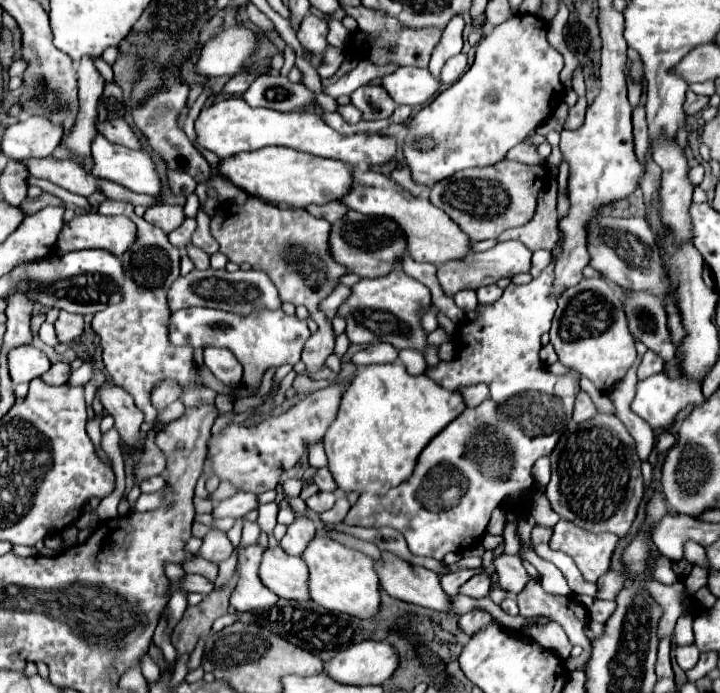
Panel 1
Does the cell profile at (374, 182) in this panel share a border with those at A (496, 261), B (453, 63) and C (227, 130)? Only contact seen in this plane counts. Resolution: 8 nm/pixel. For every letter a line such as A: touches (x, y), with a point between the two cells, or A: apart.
A: touches (453, 259)
B: apart
C: touches (359, 167)

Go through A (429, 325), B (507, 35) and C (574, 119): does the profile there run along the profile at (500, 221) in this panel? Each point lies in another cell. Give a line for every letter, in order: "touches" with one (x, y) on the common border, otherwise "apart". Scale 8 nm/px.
A: apart
B: touches (466, 169)
C: apart

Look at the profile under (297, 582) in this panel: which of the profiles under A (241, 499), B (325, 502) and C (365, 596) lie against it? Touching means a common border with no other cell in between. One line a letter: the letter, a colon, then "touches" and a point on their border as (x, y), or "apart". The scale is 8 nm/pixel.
A: apart
B: apart
C: touches (306, 576)

